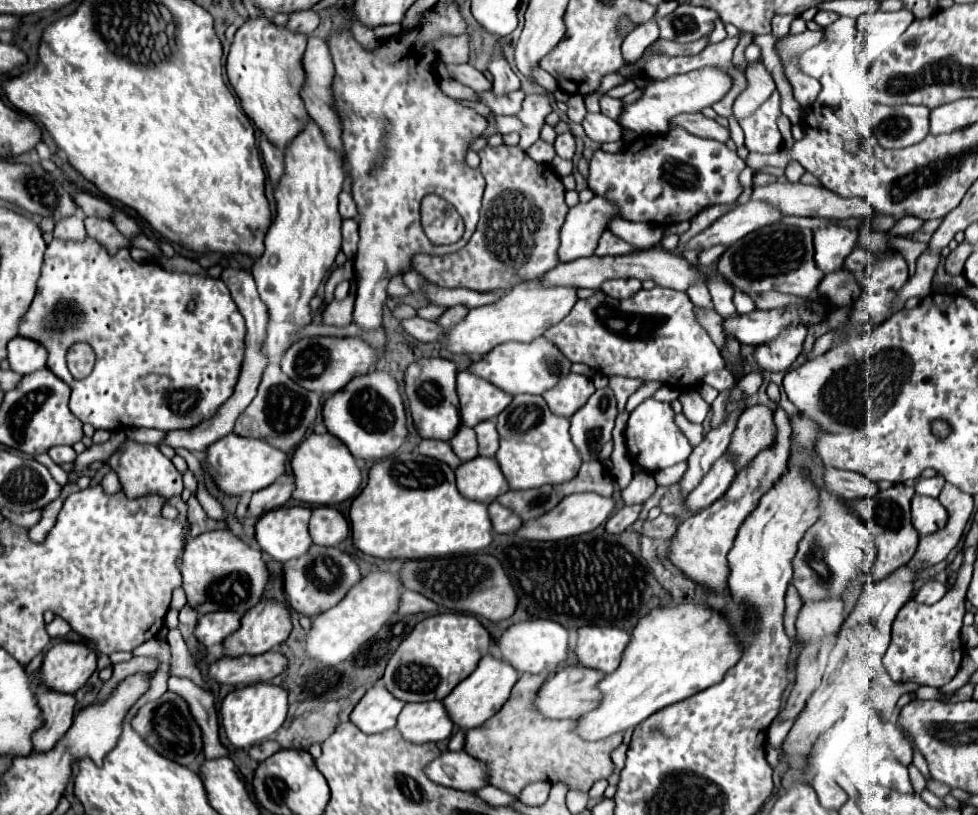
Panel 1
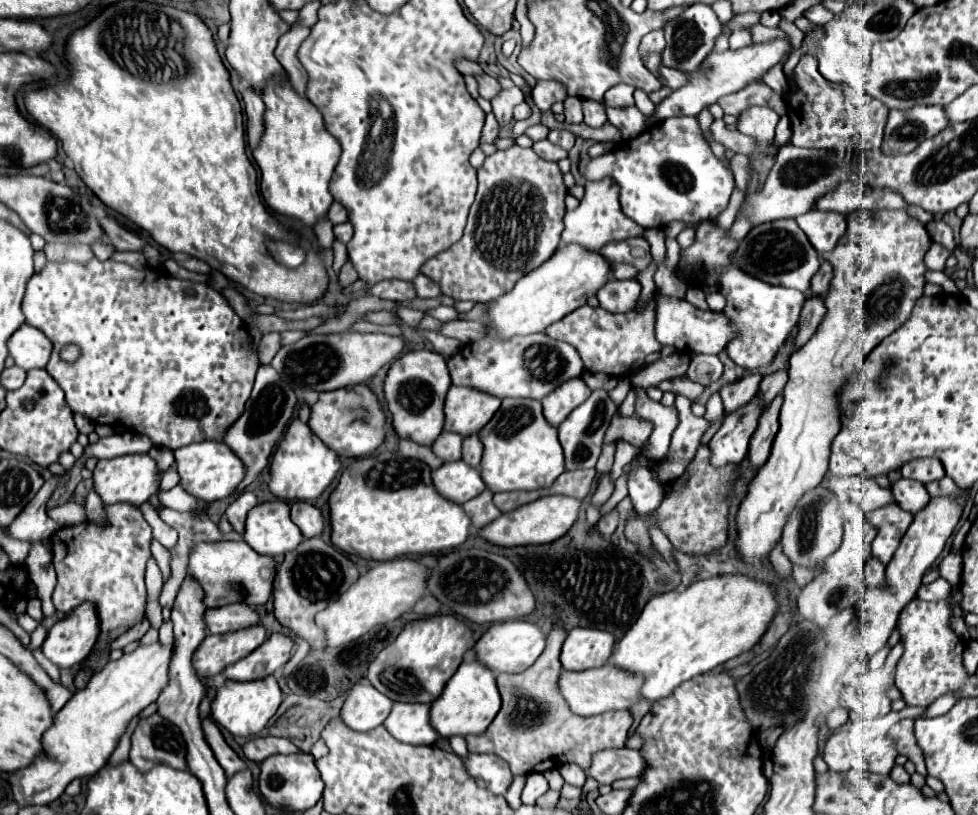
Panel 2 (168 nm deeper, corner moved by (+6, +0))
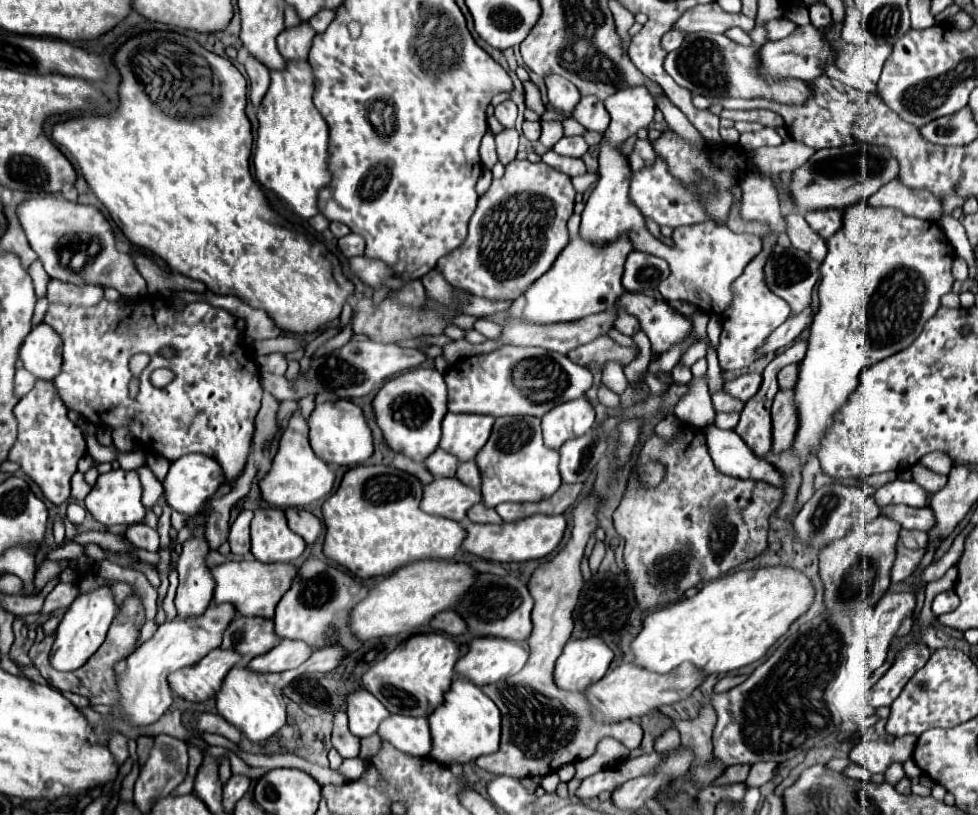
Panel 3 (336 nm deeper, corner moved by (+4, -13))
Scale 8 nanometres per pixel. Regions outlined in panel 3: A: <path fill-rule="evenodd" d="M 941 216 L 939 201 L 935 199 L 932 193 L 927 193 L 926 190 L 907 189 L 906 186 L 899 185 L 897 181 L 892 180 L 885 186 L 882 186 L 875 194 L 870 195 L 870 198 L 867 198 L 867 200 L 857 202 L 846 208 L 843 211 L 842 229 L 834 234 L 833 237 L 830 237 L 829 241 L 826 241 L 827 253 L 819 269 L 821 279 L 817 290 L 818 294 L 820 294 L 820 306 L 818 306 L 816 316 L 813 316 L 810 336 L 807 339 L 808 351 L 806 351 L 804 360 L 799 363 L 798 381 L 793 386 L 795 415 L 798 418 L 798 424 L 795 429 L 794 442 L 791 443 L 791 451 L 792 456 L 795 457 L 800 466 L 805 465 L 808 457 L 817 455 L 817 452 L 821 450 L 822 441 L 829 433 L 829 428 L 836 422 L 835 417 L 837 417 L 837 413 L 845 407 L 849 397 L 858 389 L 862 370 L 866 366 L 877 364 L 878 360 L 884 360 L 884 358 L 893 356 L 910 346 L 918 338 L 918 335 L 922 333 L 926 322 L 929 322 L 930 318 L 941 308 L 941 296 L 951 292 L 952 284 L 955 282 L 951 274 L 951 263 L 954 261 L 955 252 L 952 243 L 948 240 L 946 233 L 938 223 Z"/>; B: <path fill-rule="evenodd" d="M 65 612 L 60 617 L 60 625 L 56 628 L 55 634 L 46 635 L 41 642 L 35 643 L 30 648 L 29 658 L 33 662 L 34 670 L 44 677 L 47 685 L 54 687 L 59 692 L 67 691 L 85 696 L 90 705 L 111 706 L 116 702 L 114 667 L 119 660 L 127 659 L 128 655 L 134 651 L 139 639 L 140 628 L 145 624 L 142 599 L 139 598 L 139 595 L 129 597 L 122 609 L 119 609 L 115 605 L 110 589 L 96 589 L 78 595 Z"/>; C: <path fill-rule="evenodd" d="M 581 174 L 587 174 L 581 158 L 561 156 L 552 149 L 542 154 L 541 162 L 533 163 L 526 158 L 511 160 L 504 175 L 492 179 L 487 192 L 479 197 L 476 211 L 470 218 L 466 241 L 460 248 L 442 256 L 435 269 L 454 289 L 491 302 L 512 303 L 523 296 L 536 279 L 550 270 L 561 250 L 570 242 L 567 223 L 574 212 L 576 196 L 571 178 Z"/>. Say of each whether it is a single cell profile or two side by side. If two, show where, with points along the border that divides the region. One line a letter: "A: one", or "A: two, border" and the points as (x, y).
A: two, border (865, 200), (875, 208), (894, 208), (911, 216), (937, 222)
B: two, border (119, 609), (102, 643), (76, 669), (60, 671), (49, 663), (48, 654), (54, 634)
C: two, border (541, 162), (543, 161), (562, 171), (570, 179)

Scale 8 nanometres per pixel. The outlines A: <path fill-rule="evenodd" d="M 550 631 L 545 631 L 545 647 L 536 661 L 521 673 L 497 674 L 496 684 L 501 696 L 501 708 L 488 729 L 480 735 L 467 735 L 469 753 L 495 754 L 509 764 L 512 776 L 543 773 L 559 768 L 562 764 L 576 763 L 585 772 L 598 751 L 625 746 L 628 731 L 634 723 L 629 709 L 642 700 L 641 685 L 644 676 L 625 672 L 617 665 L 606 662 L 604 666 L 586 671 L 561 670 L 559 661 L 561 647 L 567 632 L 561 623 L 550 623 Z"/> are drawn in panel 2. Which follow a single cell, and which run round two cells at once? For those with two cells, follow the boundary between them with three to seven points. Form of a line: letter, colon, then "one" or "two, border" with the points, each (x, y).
A: two, border (561, 670), (557, 681), (560, 695), (576, 714), (598, 715), (608, 710), (628, 710)

